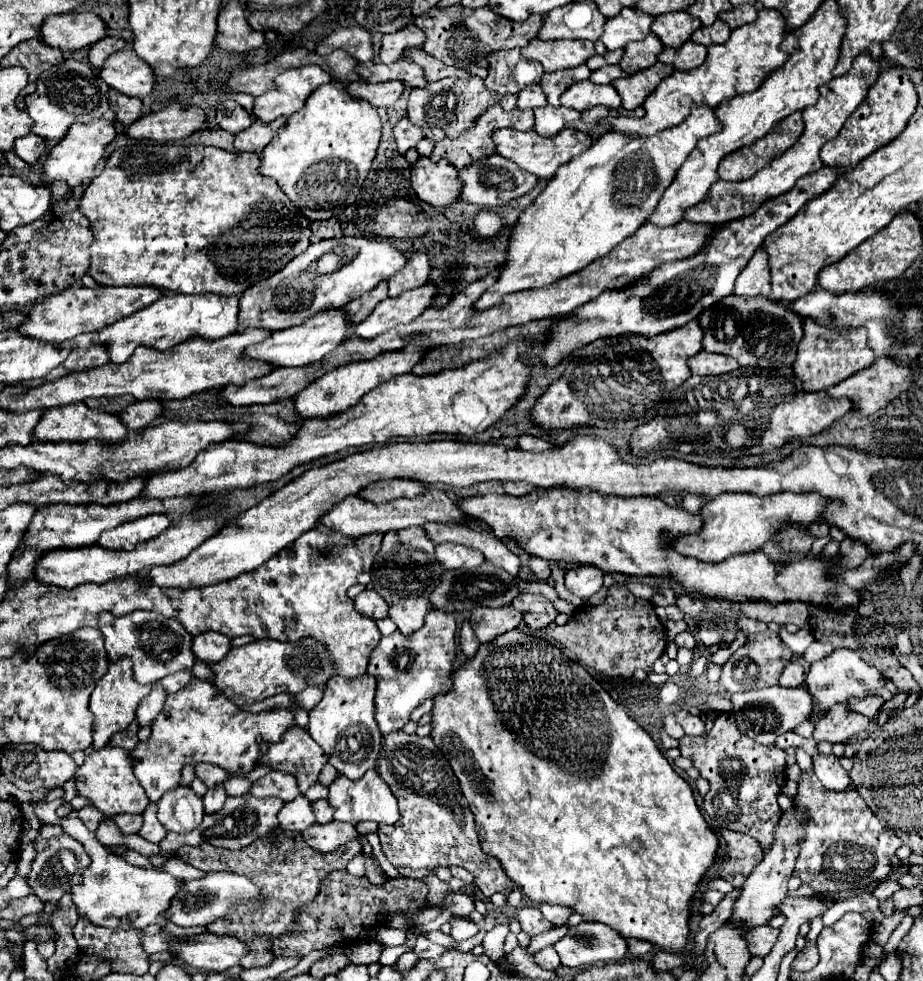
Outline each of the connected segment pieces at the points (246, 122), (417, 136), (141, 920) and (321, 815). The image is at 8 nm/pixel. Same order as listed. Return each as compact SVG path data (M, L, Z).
M232 104L232 110L218 108L216 122L218 122L218 126L222 130L226 130L230 134L238 134L240 130L244 130L244 128L248 128L252 124L250 114L242 106L234 106L234 104Z
M402 118L396 124L396 128L394 128L394 138L396 138L396 150L398 150L398 154L404 156L410 148L414 148L424 138L424 134L408 118Z
M57 798L51 802L44 800L33 802L34 809L39 820L45 824L60 824L66 834L76 838L80 844L84 844L88 856L92 858L90 868L82 874L82 882L76 888L70 888L72 902L76 904L78 916L88 918L92 924L102 928L136 928L142 930L148 924L162 926L162 914L168 910L170 900L176 896L176 892L182 886L182 880L156 870L144 870L128 864L120 856L108 854L106 848L96 840L96 836L80 822L76 812L68 814L66 818L59 820L44 820L56 818L56 810L64 803L63 798Z
M316 800L314 804L312 804L312 808L314 808L314 814L316 814L316 822L320 822L320 824L328 824L328 822L332 822L332 806L328 804L328 800Z

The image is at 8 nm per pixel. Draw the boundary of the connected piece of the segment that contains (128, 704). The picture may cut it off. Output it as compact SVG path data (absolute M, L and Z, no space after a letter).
M128 658L108 664L108 672L100 678L100 682L96 684L96 688L90 696L90 710L94 714L94 744L92 746L96 750L106 748L116 732L126 730L134 722L136 708L150 690L152 690L152 684L148 684L148 686L136 684L136 680L132 676L132 662Z

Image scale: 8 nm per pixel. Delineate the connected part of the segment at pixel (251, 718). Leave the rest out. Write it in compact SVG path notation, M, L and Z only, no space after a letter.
M194 678L186 688L166 698L164 708L152 722L148 742L140 742L132 750L132 770L150 802L158 802L166 792L178 786L180 772L186 764L196 766L200 762L210 762L230 774L252 772L268 750L268 744L280 742L284 732L296 726L294 710L298 710L296 704L292 704L292 710L278 706L260 714L250 714L240 710L210 682Z

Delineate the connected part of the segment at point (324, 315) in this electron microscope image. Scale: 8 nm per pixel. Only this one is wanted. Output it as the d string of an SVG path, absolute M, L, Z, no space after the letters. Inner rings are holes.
M324 310L312 318L308 318L304 324L272 332L270 338L264 342L258 342L254 346L248 346L244 350L244 358L260 360L266 364L274 364L274 368L282 366L308 366L318 360L322 360L328 352L332 352L338 344L342 344L350 334L356 332L356 326L352 326L342 310Z

